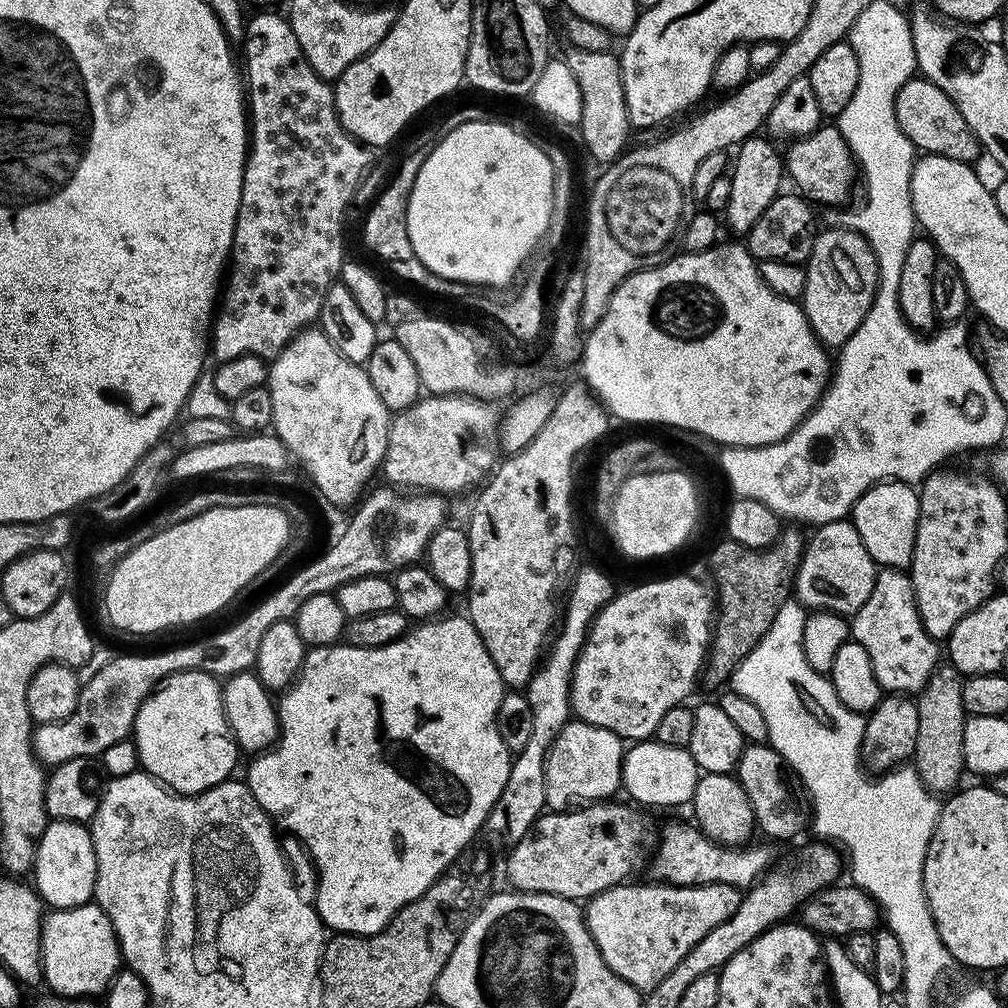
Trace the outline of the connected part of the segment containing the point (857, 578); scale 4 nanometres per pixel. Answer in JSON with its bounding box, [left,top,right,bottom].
[795,519,878,614]

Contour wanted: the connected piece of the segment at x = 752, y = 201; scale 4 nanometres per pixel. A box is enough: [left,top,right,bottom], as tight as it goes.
[722,134,786,237]

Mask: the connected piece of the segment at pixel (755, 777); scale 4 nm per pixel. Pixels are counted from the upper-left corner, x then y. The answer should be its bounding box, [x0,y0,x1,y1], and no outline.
[734,743,810,840]

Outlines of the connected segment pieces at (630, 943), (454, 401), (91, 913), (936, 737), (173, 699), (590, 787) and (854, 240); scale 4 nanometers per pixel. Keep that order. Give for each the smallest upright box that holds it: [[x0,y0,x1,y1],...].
[[583,882,742,994],[382,394,502,494],[40,902,122,998],[914,662,966,794],[130,672,238,796],[546,719,625,812],[802,226,880,350]]

